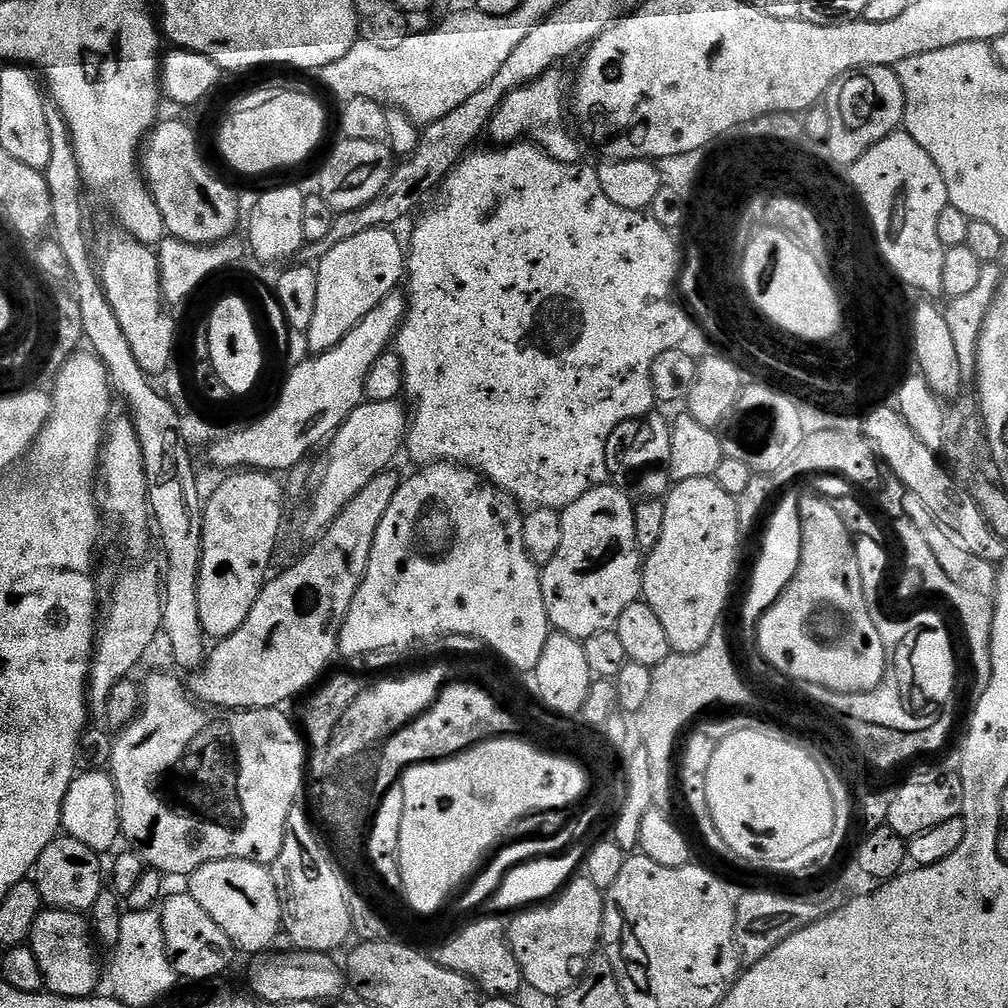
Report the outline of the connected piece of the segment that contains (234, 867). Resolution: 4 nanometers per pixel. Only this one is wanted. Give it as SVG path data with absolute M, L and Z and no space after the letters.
M215 860L198 866L186 880L189 896L222 926L226 938L241 953L263 954L272 948L274 934L282 930L280 895L275 879L263 864L249 860Z

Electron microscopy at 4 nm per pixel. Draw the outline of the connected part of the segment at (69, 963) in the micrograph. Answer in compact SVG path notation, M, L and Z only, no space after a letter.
M48 908L41 912L38 922L34 922L30 946L34 950L34 958L38 958L38 966L42 966L44 987L53 996L69 996L82 998L93 995L100 984L100 960L96 957L97 941L91 923L79 912L69 912L66 908Z

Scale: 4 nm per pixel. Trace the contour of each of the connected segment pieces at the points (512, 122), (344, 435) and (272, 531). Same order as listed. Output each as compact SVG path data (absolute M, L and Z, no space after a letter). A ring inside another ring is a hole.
M559 67L552 68L546 74L539 76L534 82L514 90L500 103L498 110L492 116L486 129L487 135L492 135L493 145L507 146L527 138L537 148L553 156L563 164L579 165L580 144L582 140L570 123L570 80L560 73ZM568 120L569 124L568 125ZM572 128L573 132L572 133Z
M365 399L364 403L358 405L342 422L342 426L333 432L327 441L326 449L328 453L324 456L324 469L320 472L320 481L315 481L311 489L310 497L312 501L305 506L297 518L296 524L300 527L300 536L307 542L315 542L320 539L320 535L329 528L346 510L346 505L350 498L358 498L362 494L362 489L374 482L378 474L389 471L396 460L399 452L403 453L408 439L410 427L410 412L407 407L400 405L399 399L390 402L374 402Z
M240 470L229 480L224 480L216 488L212 497L207 497L203 505L204 533L200 551L200 577L198 578L198 618L202 618L202 630L209 641L219 642L232 636L242 622L254 610L258 594L262 594L270 579L272 555L280 540L280 523L284 520L284 500L286 488L275 475L259 470Z

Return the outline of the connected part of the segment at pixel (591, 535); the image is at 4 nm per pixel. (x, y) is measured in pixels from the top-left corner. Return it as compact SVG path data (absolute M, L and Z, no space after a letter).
M605 482L591 488L578 502L560 512L562 543L558 554L543 565L540 581L542 598L546 602L548 623L556 632L583 642L590 634L602 634L602 630L615 629L622 610L642 596L642 553L636 545L634 530L634 500L622 489Z

